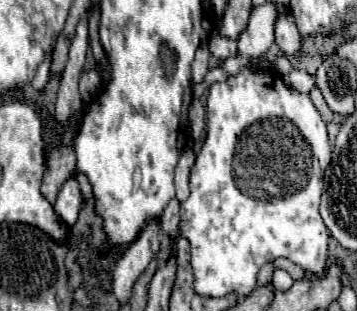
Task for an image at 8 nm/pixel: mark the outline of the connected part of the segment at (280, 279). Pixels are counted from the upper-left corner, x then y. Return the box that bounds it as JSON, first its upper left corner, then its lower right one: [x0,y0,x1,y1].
[273,270,293,290]

